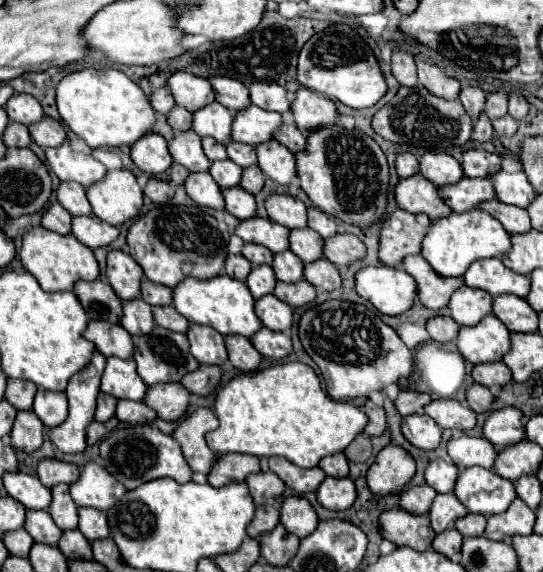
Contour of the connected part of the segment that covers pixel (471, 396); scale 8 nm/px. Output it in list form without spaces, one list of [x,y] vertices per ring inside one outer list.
[[[474,383],[474,385],[468,389],[466,399],[468,399],[468,405],[470,405],[476,413],[486,413],[486,411],[492,407],[492,403],[494,403],[496,397],[492,395],[492,391],[490,391],[488,387]]]

